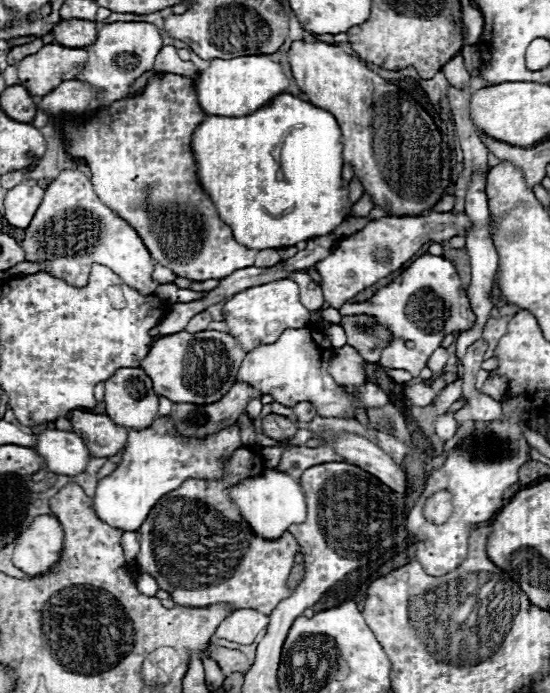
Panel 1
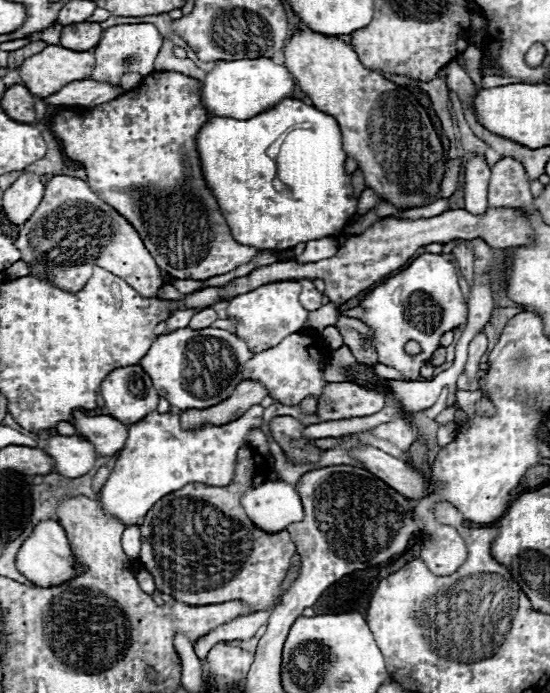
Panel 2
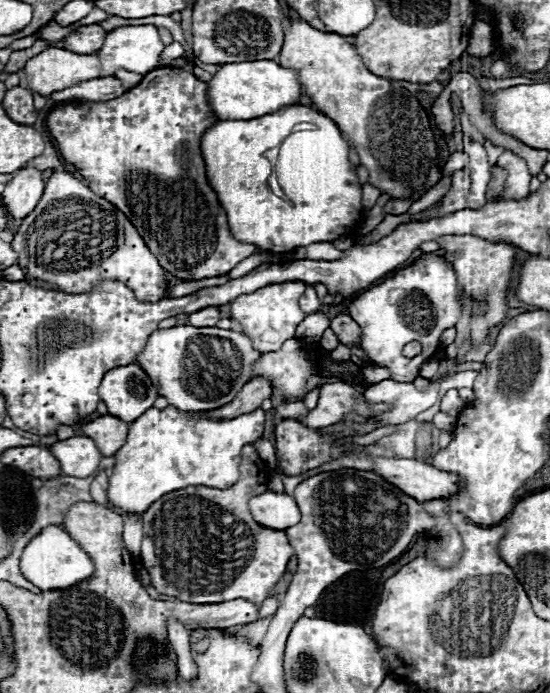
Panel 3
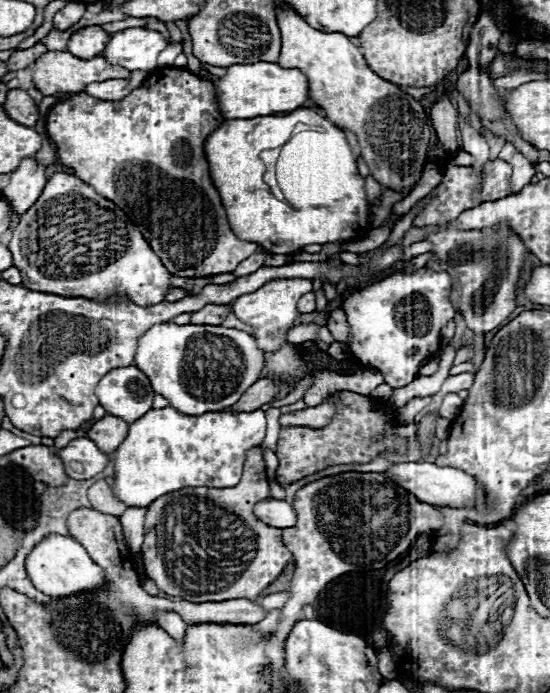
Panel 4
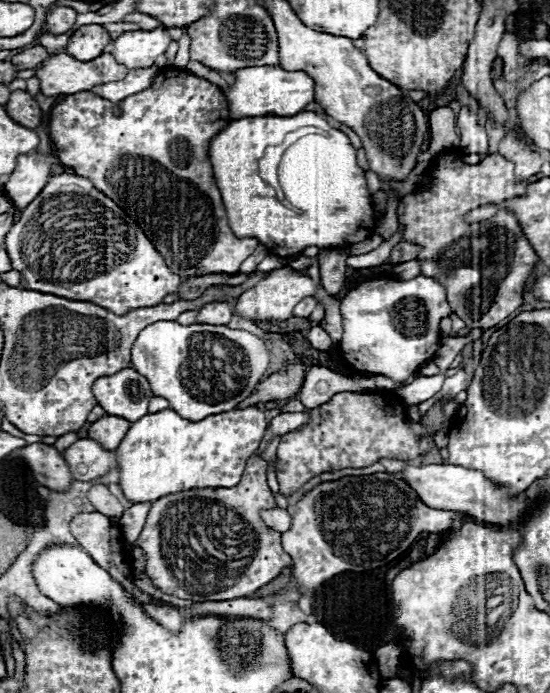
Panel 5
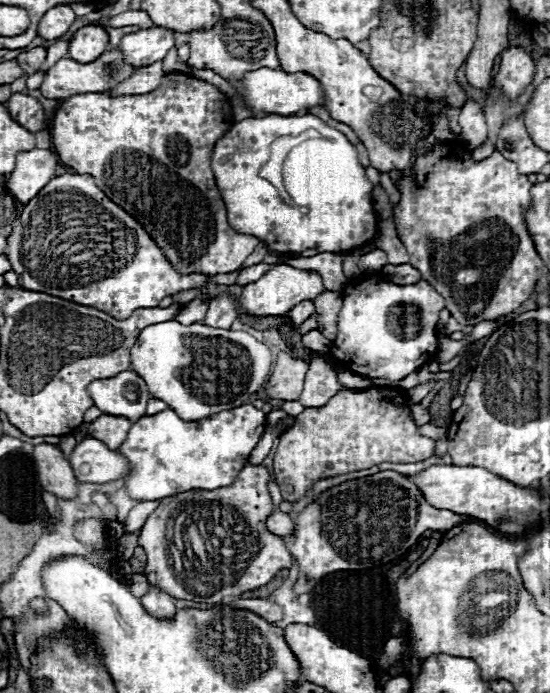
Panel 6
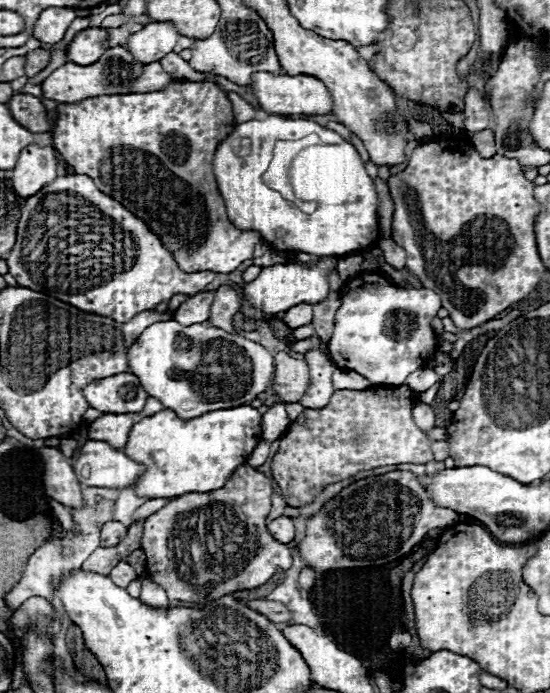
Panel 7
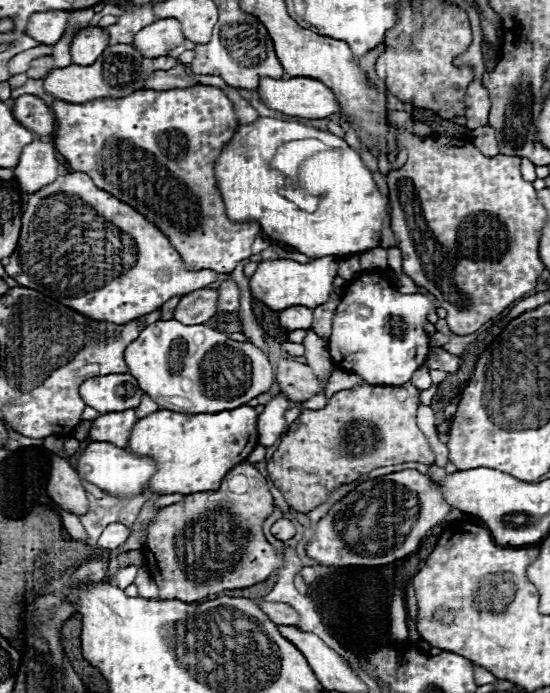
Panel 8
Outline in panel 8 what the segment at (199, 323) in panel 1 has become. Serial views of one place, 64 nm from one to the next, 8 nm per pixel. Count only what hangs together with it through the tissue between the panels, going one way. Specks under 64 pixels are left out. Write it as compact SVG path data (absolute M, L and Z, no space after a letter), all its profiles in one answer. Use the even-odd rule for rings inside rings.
M228 276L220 288L218 288L218 312L234 312L240 306L240 288L238 284Z

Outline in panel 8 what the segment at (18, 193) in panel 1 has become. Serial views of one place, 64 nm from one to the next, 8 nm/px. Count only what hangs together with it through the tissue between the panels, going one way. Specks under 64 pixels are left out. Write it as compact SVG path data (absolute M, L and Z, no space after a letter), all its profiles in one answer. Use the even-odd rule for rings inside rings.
M32 140L24 146L18 166L14 168L16 182L26 192L38 192L46 184L52 184L58 176L58 160L54 144Z

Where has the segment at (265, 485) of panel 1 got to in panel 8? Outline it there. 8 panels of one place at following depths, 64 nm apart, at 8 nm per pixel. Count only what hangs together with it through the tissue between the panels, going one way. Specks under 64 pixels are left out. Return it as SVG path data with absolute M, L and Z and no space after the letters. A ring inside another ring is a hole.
M280 518L278 522L272 524L272 534L274 534L278 540L290 540L290 538L294 538L296 528L294 528L294 524L292 524L290 520Z

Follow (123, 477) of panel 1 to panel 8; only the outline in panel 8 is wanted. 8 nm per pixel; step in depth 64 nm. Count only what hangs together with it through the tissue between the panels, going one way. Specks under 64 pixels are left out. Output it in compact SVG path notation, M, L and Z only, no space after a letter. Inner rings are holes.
M246 404L218 414L158 410L134 424L128 448L130 452L138 452L138 456L154 456L154 460L158 460L158 472L154 474L154 480L150 480L152 494L210 492L220 486L226 472L246 462L258 446L256 420L256 410Z

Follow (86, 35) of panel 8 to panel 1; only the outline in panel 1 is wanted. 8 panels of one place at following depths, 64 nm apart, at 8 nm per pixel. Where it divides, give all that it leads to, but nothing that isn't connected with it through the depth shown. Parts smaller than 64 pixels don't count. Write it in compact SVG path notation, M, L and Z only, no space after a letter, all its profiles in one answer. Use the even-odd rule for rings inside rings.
M62 20L54 28L56 42L66 48L86 48L98 38L98 24L88 20Z

